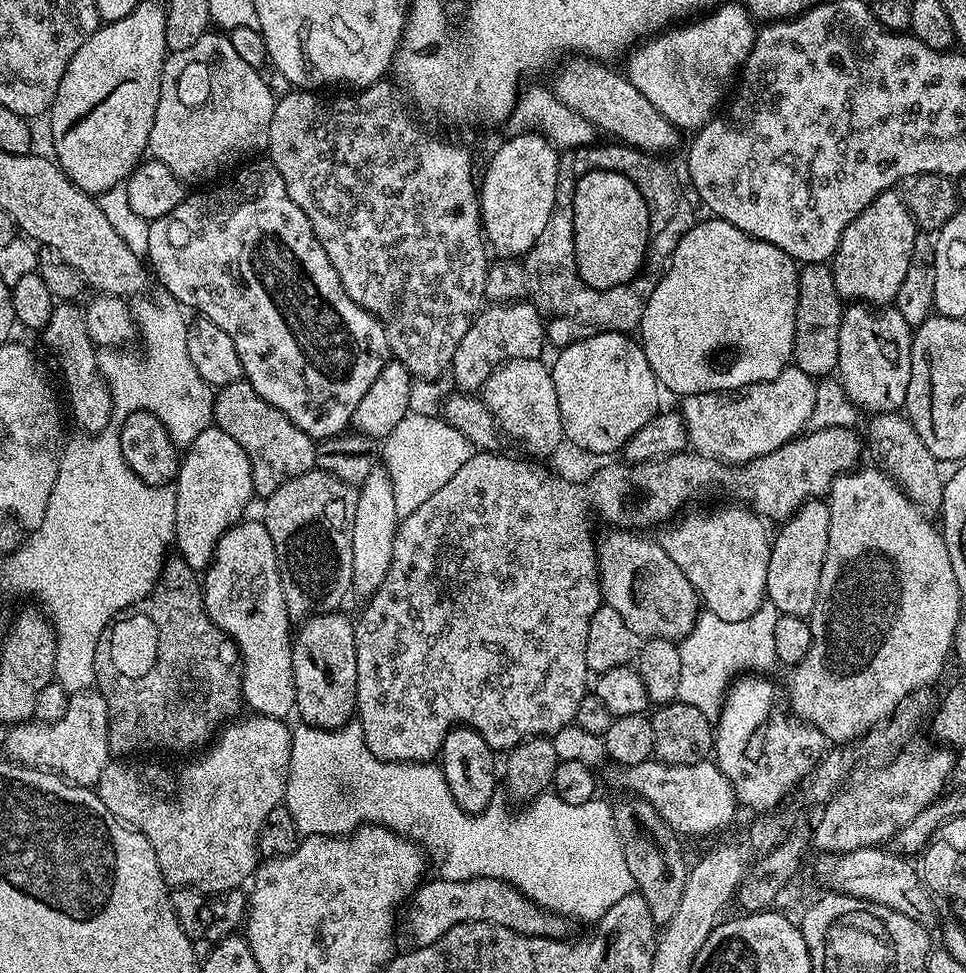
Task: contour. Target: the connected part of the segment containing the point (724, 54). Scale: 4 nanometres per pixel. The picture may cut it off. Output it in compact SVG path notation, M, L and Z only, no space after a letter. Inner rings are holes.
M721 3L719 8L713 8L711 12L693 19L691 22L681 23L671 30L665 30L641 43L631 53L632 61L628 64L626 75L657 110L660 111L671 124L675 124L681 130L699 130L717 115L716 107L728 88L732 79L737 79L738 73L743 69L748 60L750 50L756 41L758 31L757 21L751 12L744 7L743 3Z

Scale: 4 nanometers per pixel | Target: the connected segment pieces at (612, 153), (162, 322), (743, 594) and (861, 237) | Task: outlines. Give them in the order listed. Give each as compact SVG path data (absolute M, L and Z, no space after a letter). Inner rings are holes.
M597 142L586 148L575 149L571 153L574 174L579 178L591 172L613 172L630 178L630 182L638 186L638 194L642 194L648 207L648 239L656 237L656 240L660 240L660 244L674 244L677 247L676 236L682 239L680 232L683 234L689 232L692 225L697 223L698 216L692 213L687 198L675 188L676 180L672 177L671 170L660 161L663 159L659 155L643 152L628 144L608 143L612 144ZM669 220L673 224L668 223Z
M144 300L140 305L135 305L134 319L138 325L139 335L144 336L148 343L148 360L134 360L115 348L106 348L96 353L96 367L104 382L108 386L108 392L112 396L112 407L117 417L123 418L132 412L152 412L164 424L169 432L173 443L177 446L187 446L202 434L202 430L213 423L212 401L214 399L213 389L194 370L194 362L186 354L186 334L188 333L189 321L184 320L185 313L181 305L175 302L168 304L151 304Z
M735 507L724 508L721 512L714 513L713 516L681 515L679 519L669 523L663 529L665 530L664 537L659 537L658 540L659 544L664 547L664 553L674 562L674 566L678 566L678 570L682 570L686 578L690 578L690 584L700 596L703 607L726 622L742 622L743 619L750 618L764 604L766 574L772 553L770 532L768 536L769 525L747 507Z
M889 190L874 197L840 235L840 245L830 264L841 298L865 306L891 305L912 264L917 233L914 218L906 210L899 191Z

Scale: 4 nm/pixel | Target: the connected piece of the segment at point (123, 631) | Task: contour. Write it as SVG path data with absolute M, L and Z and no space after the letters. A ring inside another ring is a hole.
M165 560L156 589L139 604L150 608L152 618L129 611L123 618L113 619L106 632L108 655L116 659L116 670L110 674L108 682L102 680L102 686L98 689L108 707L108 751L113 757L128 758L131 752L152 752L155 748L160 752L203 749L221 731L225 721L241 715L240 649L232 637L208 616L201 581L185 560Z

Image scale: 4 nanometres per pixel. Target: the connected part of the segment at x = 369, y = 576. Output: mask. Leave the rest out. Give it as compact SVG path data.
M378 466L370 474L370 478L366 478L366 482L359 485L356 497L354 530L352 531L352 541L354 542L354 574L352 575L351 595L353 597L364 596L363 598L371 598L382 586L382 582L390 570L397 527L398 517L396 515L396 507L394 506L394 486L390 482L388 471L384 467Z

